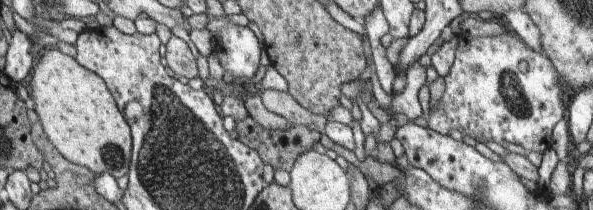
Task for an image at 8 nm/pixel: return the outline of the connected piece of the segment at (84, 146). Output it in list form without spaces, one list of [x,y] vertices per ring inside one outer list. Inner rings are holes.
[[[59,49],[46,51],[39,60],[33,76],[31,76],[32,98],[34,110],[39,115],[41,126],[61,156],[75,164],[92,170],[95,174],[109,173],[118,179],[129,173],[130,156],[132,153],[132,134],[129,119],[119,110],[113,100],[106,81],[90,69],[86,69],[72,56]]]

